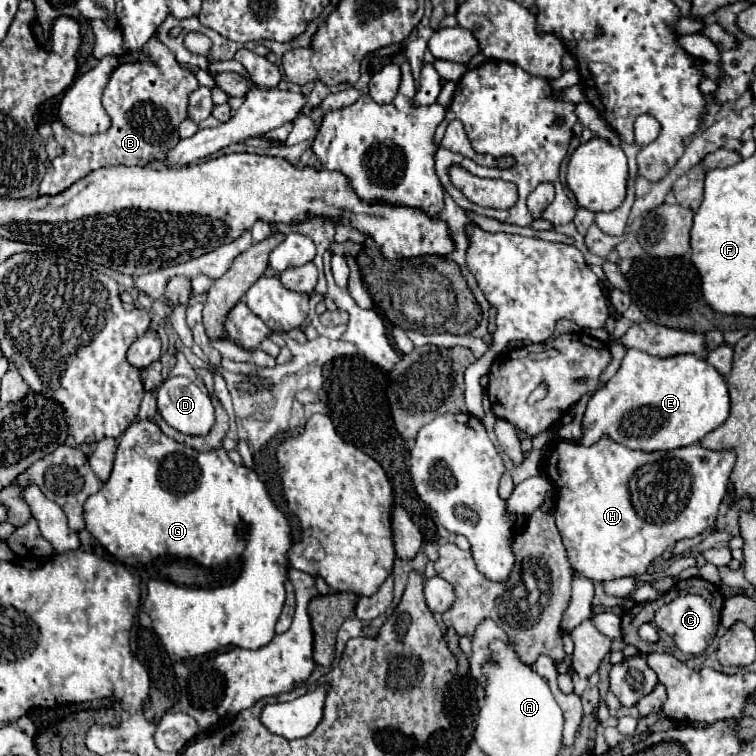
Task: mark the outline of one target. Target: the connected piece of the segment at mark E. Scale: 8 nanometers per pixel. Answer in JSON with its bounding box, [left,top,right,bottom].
[580,348,730,450]

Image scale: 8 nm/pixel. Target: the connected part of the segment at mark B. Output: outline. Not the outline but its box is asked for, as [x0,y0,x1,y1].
[38,38,198,196]

